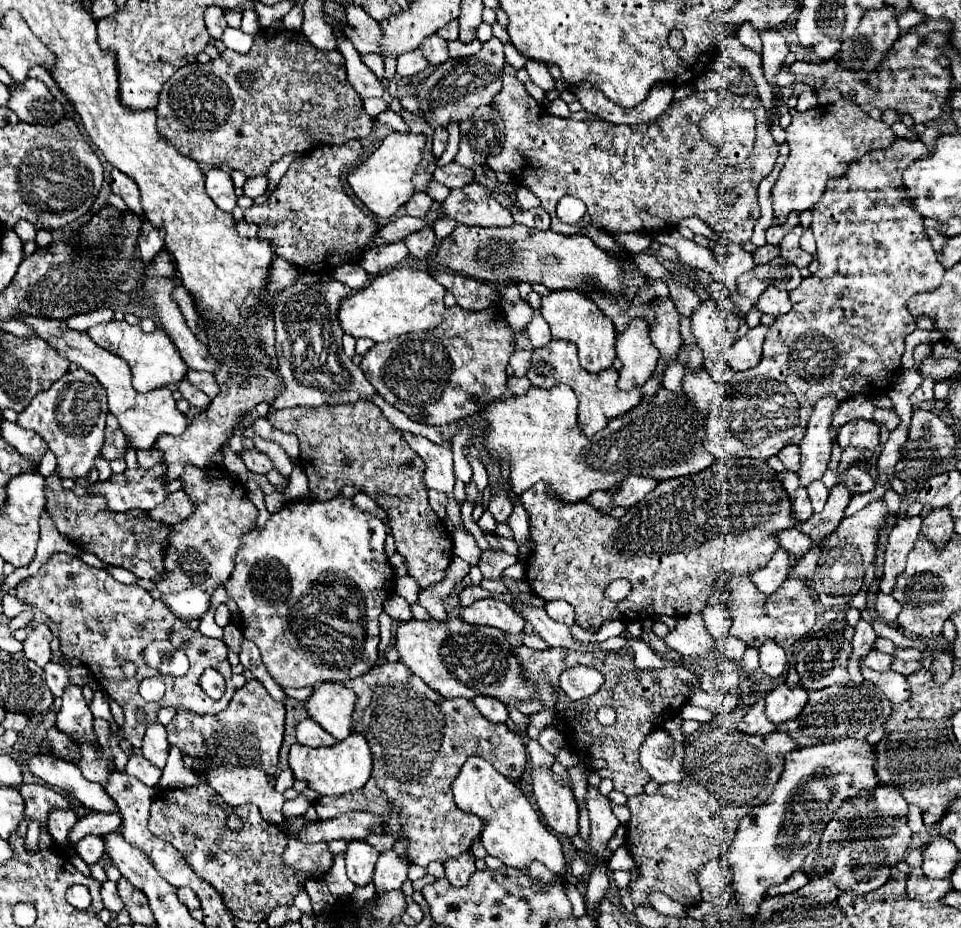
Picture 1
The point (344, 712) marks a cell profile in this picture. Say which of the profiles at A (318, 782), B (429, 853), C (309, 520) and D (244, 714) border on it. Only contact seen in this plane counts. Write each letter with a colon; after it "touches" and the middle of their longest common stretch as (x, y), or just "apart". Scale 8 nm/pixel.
A: touches (346, 736)
B: touches (355, 701)
C: touches (326, 681)
D: apart

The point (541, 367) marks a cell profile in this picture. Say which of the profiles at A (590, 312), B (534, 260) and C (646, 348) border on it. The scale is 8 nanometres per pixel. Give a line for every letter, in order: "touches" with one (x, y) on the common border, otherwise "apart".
A: touches (578, 356)
B: apart
C: touches (623, 389)

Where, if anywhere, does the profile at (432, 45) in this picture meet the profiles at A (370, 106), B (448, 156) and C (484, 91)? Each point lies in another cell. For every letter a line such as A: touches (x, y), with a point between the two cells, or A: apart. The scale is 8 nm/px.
A: apart
B: apart
C: touches (443, 62)

